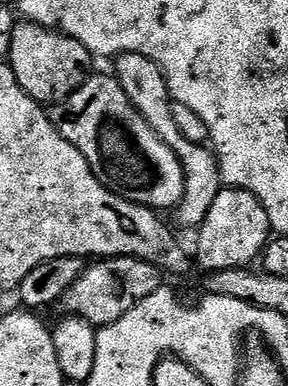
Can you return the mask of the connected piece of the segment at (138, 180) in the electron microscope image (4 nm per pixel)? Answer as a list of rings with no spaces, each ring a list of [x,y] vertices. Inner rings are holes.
[[[89,74],[88,80],[74,93],[70,93],[66,101],[51,108],[52,124],[58,129],[58,133],[62,133],[62,137],[66,137],[66,141],[70,141],[70,145],[74,145],[74,149],[78,149],[78,153],[82,153],[82,157],[86,157],[90,169],[96,174],[98,181],[102,181],[102,185],[106,185],[123,199],[129,199],[131,203],[141,203],[143,207],[151,207],[157,213],[171,212],[182,201],[186,189],[182,161],[178,161],[174,149],[170,149],[170,145],[166,145],[166,141],[162,141],[162,137],[158,137],[158,133],[150,129],[150,125],[146,125],[146,117],[142,117],[142,113],[134,109],[119,81],[111,74],[96,74]]]

